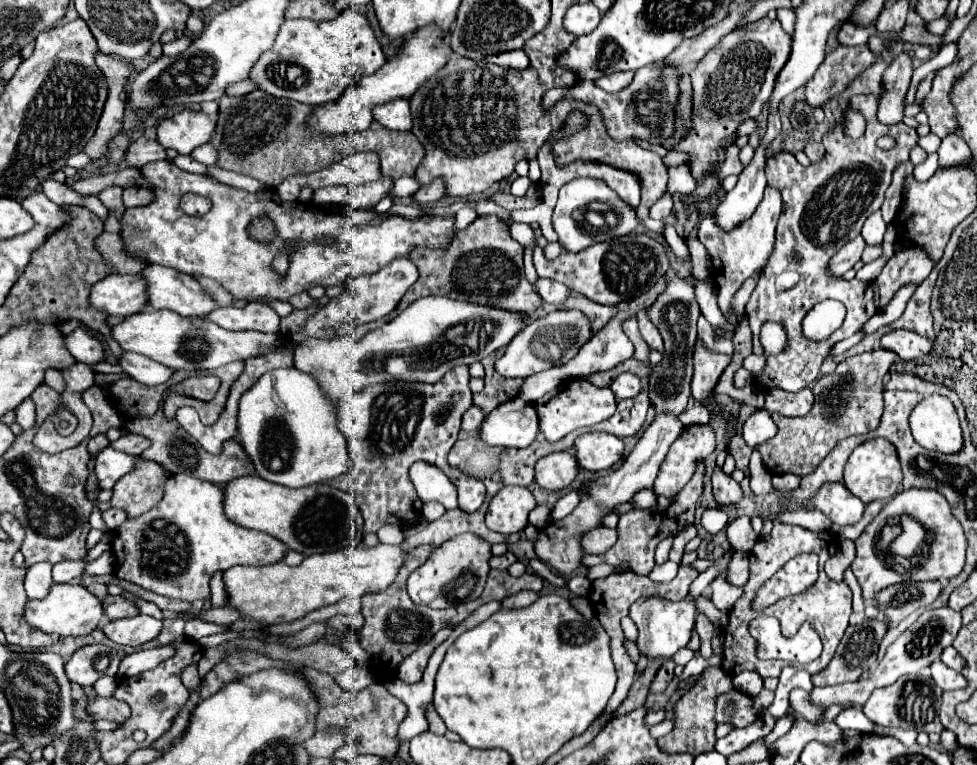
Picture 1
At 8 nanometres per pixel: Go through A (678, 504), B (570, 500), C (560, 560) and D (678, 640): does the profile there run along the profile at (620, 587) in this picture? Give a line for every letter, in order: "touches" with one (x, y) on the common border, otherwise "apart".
A: touches (638, 573)
B: apart
C: apart
D: touches (662, 597)

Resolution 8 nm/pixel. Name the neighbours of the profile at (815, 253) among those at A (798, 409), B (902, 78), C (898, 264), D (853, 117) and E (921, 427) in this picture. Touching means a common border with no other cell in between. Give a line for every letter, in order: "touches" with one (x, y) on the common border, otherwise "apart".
A: touches (787, 391)
B: touches (879, 120)
C: touches (874, 301)
D: touches (863, 117)
E: apart

